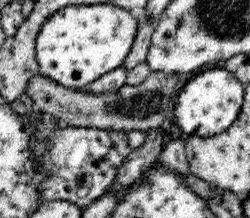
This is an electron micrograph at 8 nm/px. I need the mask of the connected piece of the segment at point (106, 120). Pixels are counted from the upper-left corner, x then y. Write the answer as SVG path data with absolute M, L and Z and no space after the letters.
M151 72L148 78L136 86L125 84L116 91L93 91L67 89L37 74L27 84L24 93L30 96L33 109L47 111L56 119L73 125L74 127L99 127L106 130L124 130L126 132L138 130L148 132L154 128L160 128L168 113L173 111L173 105L180 90L179 77L166 73Z

